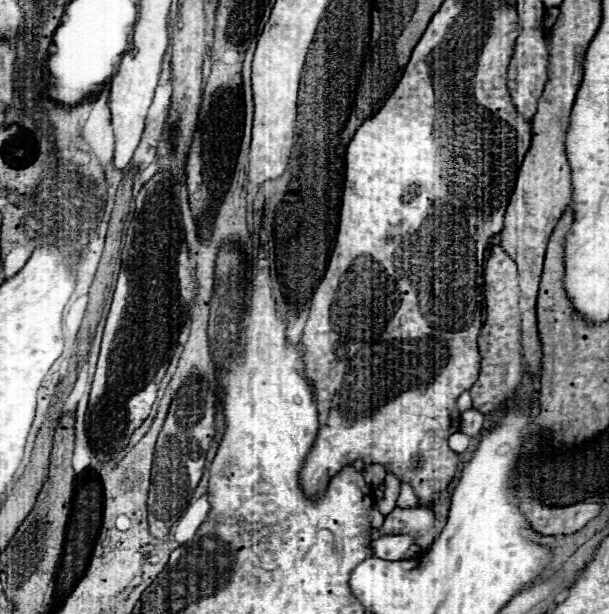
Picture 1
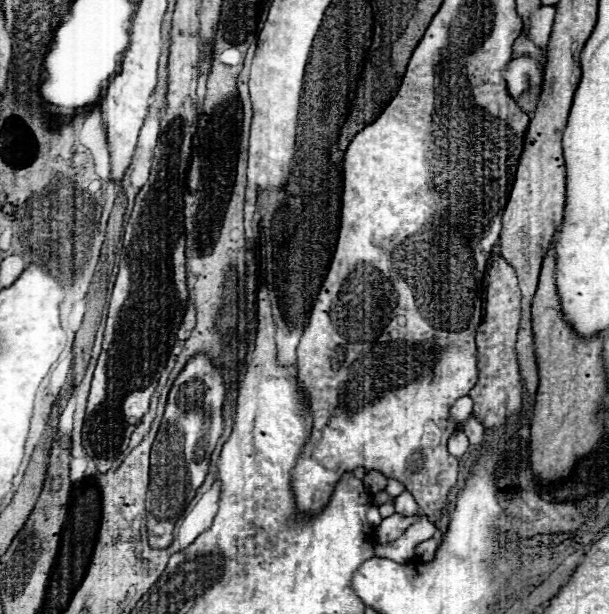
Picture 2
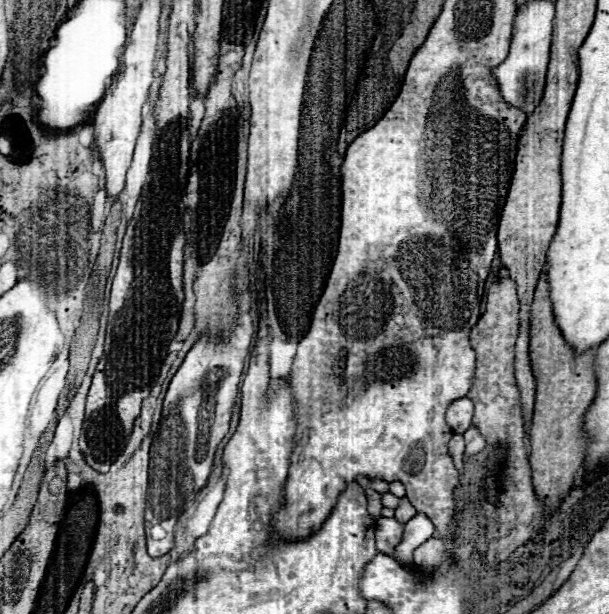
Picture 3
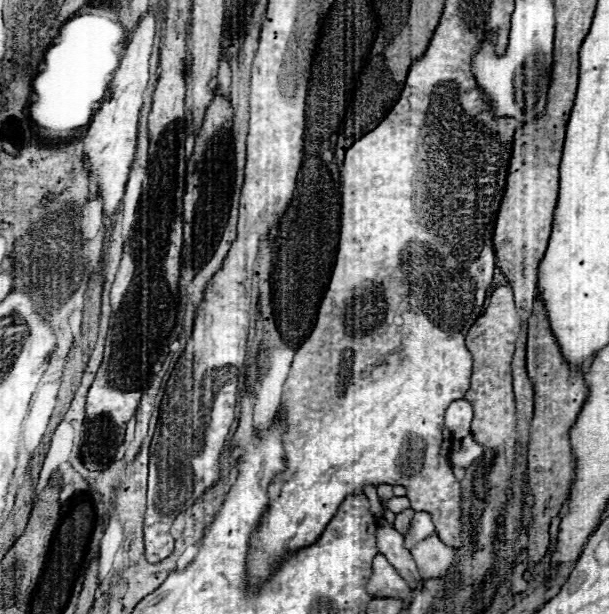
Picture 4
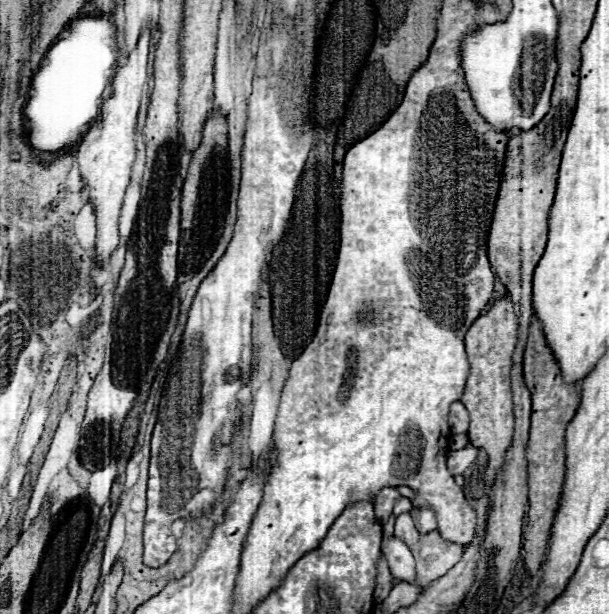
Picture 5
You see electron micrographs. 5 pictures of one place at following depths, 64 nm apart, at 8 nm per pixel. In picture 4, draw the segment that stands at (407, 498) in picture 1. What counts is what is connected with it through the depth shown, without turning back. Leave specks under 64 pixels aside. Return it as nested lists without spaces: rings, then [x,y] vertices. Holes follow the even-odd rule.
[[[404,510],[400,514],[396,514],[396,522],[394,522],[394,528],[398,528],[398,532],[402,532],[404,536],[408,536],[410,532],[410,520],[414,516],[414,510]]]

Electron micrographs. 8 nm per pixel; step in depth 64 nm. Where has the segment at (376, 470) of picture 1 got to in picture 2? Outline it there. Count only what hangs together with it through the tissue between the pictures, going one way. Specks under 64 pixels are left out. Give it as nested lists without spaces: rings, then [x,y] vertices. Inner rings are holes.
[[[372,470],[372,472],[366,472],[366,478],[364,478],[364,484],[366,484],[366,488],[370,490],[370,492],[382,492],[384,488],[386,488],[386,484],[388,484],[388,480],[380,474],[380,472],[376,472],[376,470]]]

